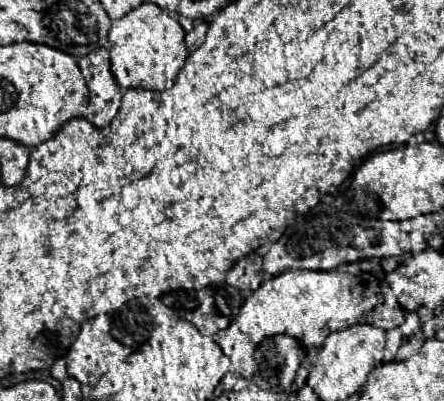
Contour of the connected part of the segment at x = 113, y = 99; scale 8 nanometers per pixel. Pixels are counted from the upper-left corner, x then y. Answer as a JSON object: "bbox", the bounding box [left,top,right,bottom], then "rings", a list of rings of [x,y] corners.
{"bbox":[80,48,122,128],"rings":[[[104,48],[84,56],[80,62],[80,72],[90,90],[90,104],[84,118],[96,128],[106,126],[118,112],[122,88],[110,74],[110,58]]]}

